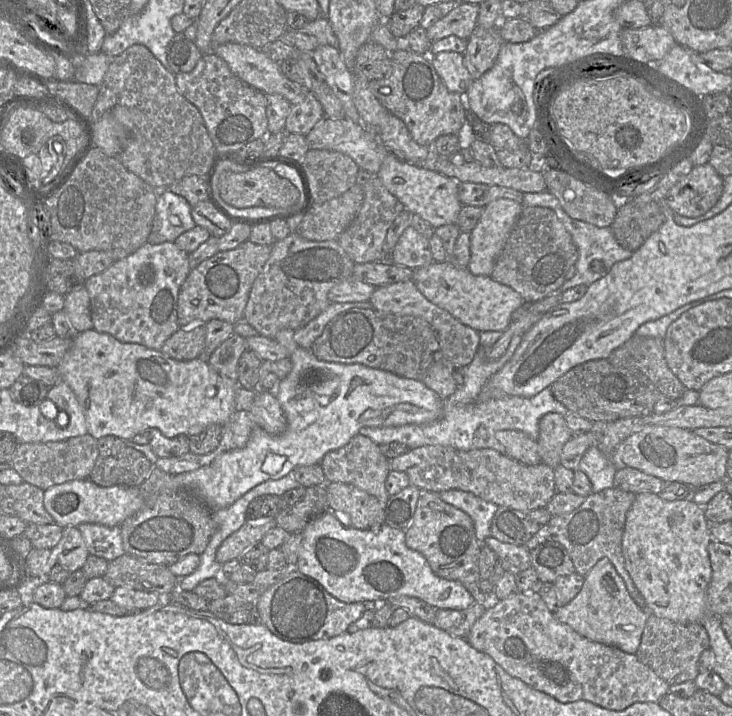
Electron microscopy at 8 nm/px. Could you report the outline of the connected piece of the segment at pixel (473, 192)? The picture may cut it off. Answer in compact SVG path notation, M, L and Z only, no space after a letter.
M458 183L458 197L463 206L485 207L488 203L507 198L522 203L524 193L521 191L482 183Z

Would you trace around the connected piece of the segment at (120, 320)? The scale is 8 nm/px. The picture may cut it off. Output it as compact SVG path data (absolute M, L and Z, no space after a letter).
M146 242L132 254L85 281L93 329L108 333L124 343L162 349L164 342L180 328L178 295L190 271L189 254L174 242Z

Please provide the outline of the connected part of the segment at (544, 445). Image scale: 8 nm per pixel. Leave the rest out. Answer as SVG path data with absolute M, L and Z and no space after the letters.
M550 412L541 417L537 439L541 463L552 468L562 464L563 446L572 438L573 434L560 414Z

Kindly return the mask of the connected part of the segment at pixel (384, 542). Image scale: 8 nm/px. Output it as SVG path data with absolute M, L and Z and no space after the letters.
M328 510L311 519L301 533L302 543L294 569L316 580L341 602L387 602L392 597L409 596L421 599L437 609L450 610L464 610L476 602L460 582L437 576L422 554L407 547L405 530L395 529L386 524L367 530L356 529L342 524L339 518Z

